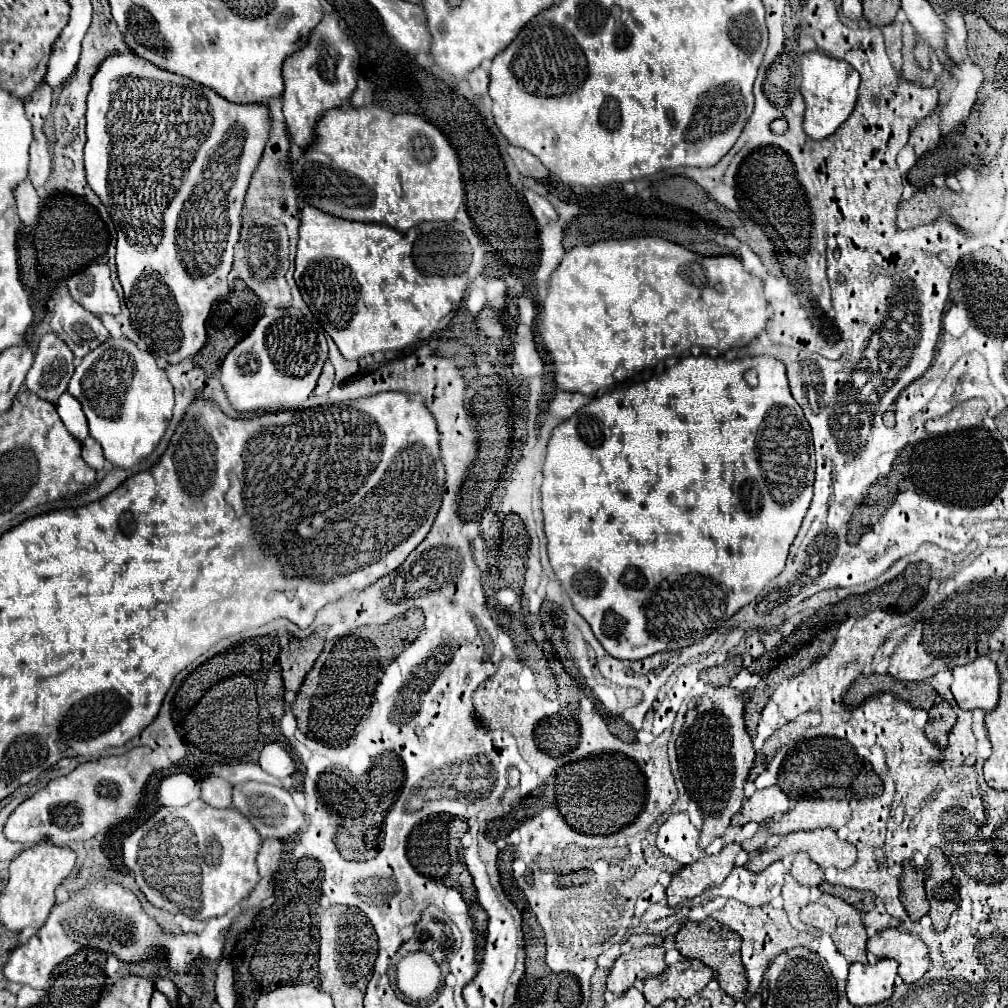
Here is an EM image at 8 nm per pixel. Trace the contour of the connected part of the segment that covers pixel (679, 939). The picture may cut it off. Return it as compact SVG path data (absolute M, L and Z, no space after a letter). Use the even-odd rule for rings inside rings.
M705 918L703 922L687 922L683 924L683 928L675 934L675 948L679 950L681 956L685 958L697 958L701 960L703 964L707 964L709 968L713 968L715 972L715 980L719 980L719 986L729 994L733 996L735 1000L741 1000L745 996L745 990L747 990L747 980L745 980L745 968L739 960L739 954L729 954L725 950L725 944L727 944L727 934L729 934L729 928L719 924L717 920L713 918Z

